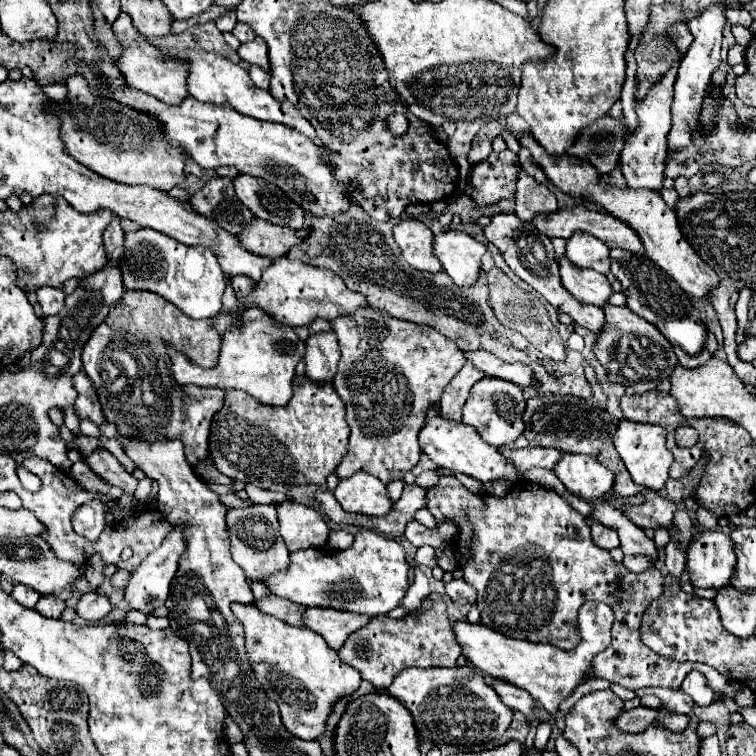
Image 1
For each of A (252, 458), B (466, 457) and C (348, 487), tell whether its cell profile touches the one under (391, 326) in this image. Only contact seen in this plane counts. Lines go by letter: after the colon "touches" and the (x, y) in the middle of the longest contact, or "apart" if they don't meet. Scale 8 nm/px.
A: touches (346, 422)
B: touches (423, 427)
C: touches (367, 473)

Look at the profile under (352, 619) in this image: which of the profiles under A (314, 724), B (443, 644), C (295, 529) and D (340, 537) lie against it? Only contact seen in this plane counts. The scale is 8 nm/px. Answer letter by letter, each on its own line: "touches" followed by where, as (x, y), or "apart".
A: touches (321, 637)
B: touches (351, 633)
C: apart
D: apart

